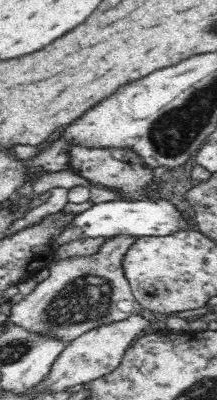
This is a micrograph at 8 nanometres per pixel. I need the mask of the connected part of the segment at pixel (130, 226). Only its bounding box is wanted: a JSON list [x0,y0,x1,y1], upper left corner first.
[53,197,190,250]

